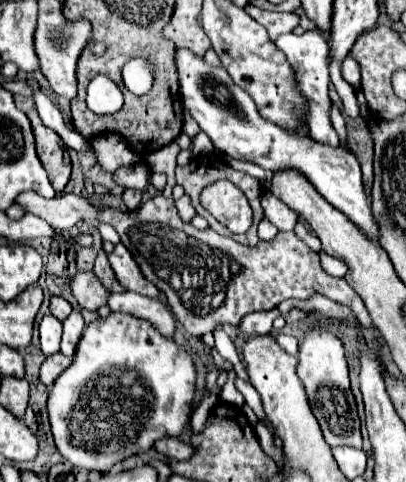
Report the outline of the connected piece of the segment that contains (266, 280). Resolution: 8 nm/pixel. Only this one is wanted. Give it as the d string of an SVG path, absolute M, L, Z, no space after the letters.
M170 142L162 150L146 156L152 162L154 172L168 176L166 188L144 202L134 212L122 212L118 208L98 208L78 194L56 194L54 198L42 198L34 192L22 192L16 202L28 212L44 218L54 230L68 230L84 220L98 220L112 224L120 234L122 244L138 262L146 280L150 280L164 296L172 314L182 322L184 330L192 336L214 332L218 324L238 324L248 312L272 310L282 300L298 298L306 300L314 292L328 296L330 300L348 306L360 324L372 326L362 298L348 286L344 278L334 278L320 266L320 256L308 248L294 232L278 232L270 242L258 242L256 246L244 246L232 238L216 234L212 228L196 230L192 224L178 216L172 188L176 185L176 156L180 146Z

